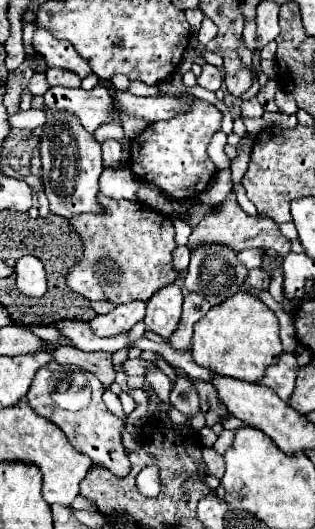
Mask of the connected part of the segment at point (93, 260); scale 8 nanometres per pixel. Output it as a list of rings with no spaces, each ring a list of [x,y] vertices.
[[[106,201],[104,213],[74,215],[68,219],[82,241],[82,257],[70,267],[66,283],[72,291],[90,301],[110,301],[122,305],[134,299],[148,301],[156,291],[174,283],[180,273],[172,265],[174,227],[170,217],[146,205],[130,201]]]

